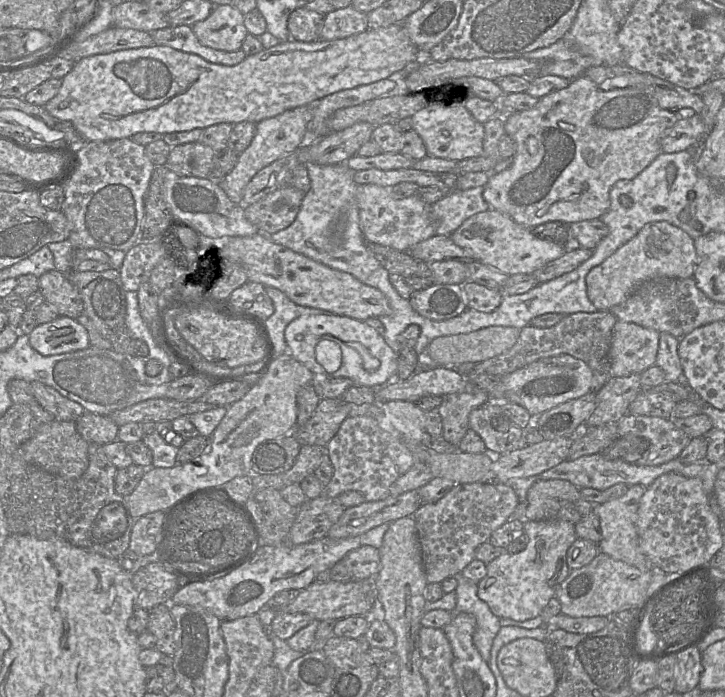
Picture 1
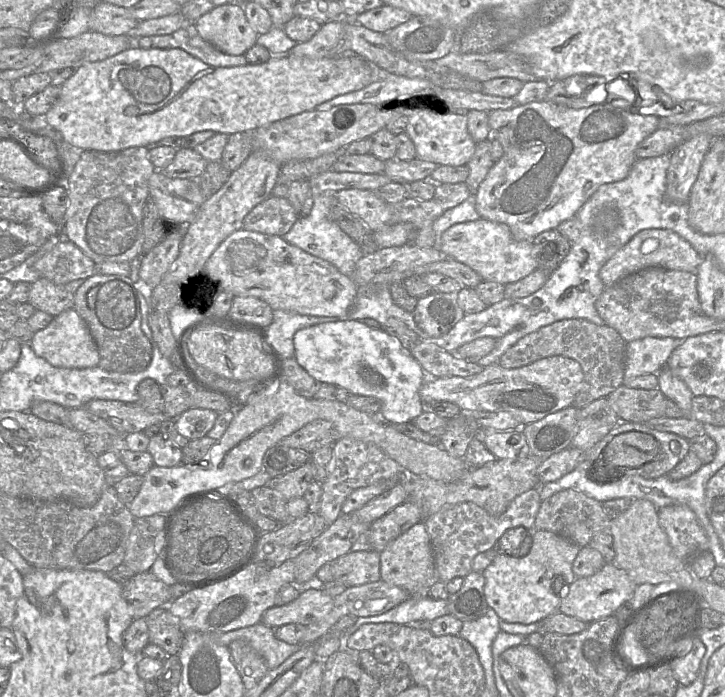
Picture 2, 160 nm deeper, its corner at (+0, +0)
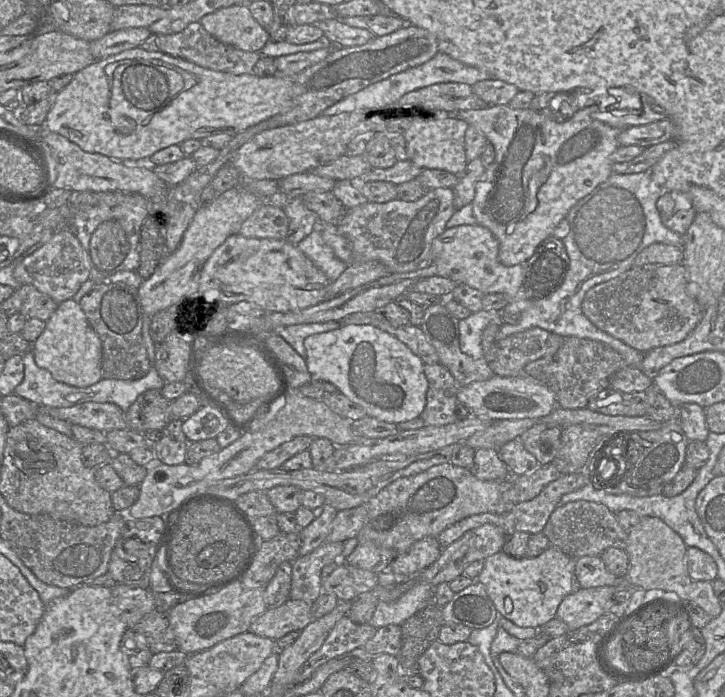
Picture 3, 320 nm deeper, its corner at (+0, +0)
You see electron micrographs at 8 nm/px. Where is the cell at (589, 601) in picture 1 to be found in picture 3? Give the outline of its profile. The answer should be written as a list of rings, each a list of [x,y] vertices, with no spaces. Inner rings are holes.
[[[611,586],[576,587],[561,601],[556,617],[563,621],[570,631],[589,625],[607,613],[615,591],[616,588]]]

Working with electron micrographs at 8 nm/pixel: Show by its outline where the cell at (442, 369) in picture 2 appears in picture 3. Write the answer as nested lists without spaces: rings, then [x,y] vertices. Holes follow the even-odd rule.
[[[372,311],[373,326],[392,335],[404,343],[424,364],[438,364],[439,357],[435,348],[429,343],[424,332],[416,326],[394,327],[384,317]]]

